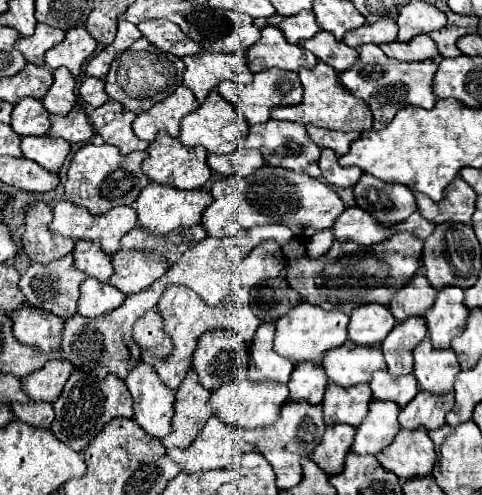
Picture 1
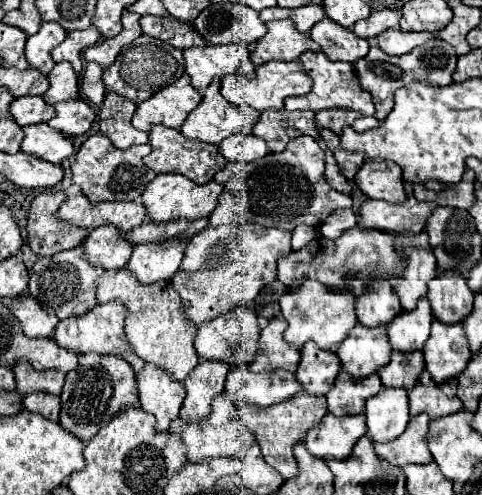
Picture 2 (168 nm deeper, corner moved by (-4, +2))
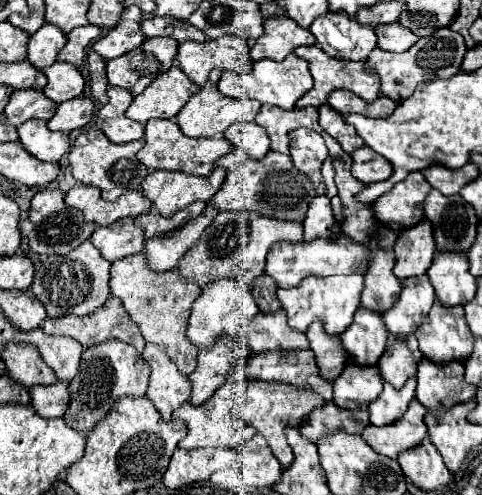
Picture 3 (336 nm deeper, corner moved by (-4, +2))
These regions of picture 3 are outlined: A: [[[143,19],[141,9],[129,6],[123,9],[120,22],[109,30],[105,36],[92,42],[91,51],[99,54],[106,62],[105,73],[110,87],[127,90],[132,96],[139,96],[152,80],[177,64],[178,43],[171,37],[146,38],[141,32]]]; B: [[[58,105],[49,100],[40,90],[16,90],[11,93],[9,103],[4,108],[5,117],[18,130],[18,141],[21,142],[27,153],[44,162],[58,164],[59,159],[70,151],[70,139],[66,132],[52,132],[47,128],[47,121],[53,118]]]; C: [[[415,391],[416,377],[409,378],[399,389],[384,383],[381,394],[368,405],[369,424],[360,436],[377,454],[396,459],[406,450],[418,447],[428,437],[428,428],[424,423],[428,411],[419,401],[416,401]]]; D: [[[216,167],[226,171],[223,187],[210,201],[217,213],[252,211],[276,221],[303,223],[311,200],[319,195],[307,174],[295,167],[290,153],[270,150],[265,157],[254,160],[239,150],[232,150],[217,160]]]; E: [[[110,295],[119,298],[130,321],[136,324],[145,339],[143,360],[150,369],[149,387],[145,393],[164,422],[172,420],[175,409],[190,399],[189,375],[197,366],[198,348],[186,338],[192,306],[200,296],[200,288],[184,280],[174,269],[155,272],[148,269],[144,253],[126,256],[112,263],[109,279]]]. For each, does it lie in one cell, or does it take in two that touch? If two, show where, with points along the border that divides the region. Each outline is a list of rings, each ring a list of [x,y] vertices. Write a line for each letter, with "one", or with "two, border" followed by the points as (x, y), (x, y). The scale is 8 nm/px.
A: two, border (146, 38), (132, 49), (128, 49), (121, 55), (106, 62)
B: two, border (46, 121), (32, 118), (17, 127)
C: two, border (414, 399), (409, 403), (397, 421), (382, 426), (369, 424)
D: one
E: two, border (146, 343), (159, 345), (176, 367), (187, 377)

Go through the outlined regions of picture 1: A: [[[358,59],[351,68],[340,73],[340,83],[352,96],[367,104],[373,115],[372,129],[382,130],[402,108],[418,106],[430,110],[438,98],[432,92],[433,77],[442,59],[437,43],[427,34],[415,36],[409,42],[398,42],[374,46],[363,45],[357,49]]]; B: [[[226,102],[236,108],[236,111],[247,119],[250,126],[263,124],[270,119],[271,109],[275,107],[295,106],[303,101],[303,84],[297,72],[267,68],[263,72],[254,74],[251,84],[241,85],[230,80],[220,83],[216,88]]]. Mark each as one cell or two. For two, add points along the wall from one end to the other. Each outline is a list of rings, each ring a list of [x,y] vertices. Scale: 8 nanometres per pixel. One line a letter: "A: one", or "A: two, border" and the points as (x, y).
A: two, border (380, 46), (380, 49), (386, 55), (401, 61), (431, 59), (437, 62)
B: one

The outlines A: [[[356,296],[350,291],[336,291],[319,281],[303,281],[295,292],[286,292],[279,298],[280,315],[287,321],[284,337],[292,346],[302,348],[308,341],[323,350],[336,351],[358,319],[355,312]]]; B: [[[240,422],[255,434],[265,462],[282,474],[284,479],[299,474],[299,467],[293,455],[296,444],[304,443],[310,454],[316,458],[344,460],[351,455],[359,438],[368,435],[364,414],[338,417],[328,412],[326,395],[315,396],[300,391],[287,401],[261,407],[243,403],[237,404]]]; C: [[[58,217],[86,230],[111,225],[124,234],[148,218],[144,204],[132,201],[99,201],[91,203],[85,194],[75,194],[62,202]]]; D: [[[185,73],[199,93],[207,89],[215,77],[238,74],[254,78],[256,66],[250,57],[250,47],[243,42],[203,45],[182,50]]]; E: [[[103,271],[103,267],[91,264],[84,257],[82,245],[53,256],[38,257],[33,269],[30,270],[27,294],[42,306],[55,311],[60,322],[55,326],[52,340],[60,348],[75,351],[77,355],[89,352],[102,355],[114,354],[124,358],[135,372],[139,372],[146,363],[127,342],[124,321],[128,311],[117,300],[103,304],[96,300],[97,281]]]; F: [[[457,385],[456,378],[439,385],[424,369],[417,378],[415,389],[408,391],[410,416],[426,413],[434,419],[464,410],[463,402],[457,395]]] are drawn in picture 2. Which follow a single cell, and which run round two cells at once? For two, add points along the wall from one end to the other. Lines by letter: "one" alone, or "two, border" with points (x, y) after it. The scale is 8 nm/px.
A: one
B: two, border (328, 412), (317, 425), (313, 425), (306, 432), (303, 438), (304, 442)
C: one
D: one
E: two, border (97, 302), (89, 311), (59, 320)
F: one

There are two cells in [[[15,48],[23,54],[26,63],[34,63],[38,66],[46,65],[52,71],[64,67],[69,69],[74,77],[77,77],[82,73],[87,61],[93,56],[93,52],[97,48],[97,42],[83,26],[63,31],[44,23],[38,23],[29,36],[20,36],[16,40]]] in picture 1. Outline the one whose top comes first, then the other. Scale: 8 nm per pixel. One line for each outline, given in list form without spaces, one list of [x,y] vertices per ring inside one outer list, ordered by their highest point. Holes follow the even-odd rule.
[[[44,23],[36,24],[35,30],[29,36],[20,36],[16,40],[15,48],[23,54],[26,63],[46,65],[45,54],[55,45],[62,42],[66,31]]]
[[[79,26],[66,31],[64,40],[48,50],[44,61],[46,67],[52,71],[64,67],[77,77],[82,73],[96,48],[97,42],[89,35],[86,27]]]

